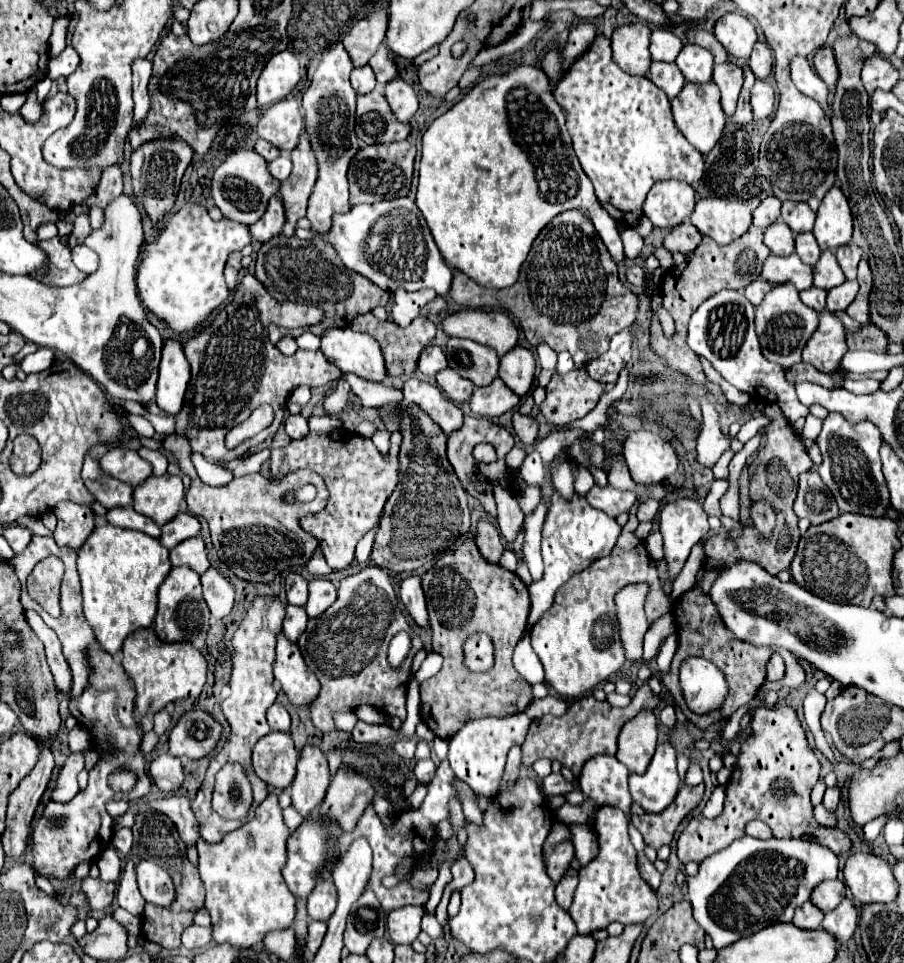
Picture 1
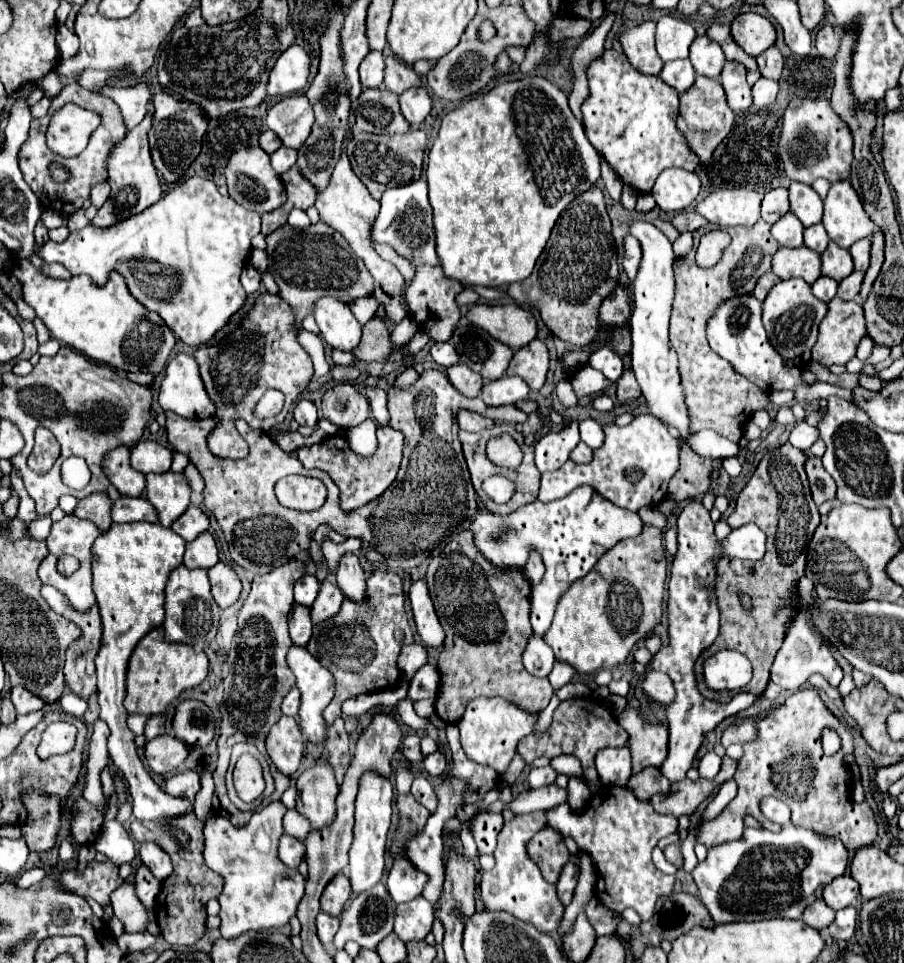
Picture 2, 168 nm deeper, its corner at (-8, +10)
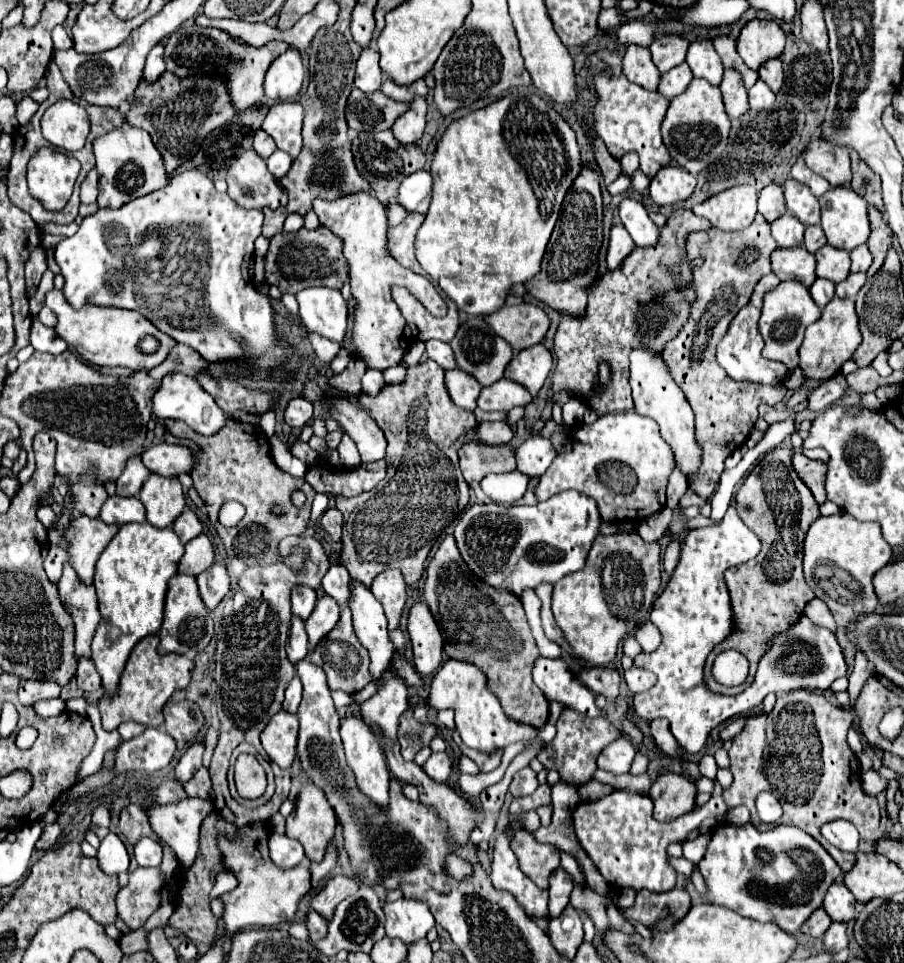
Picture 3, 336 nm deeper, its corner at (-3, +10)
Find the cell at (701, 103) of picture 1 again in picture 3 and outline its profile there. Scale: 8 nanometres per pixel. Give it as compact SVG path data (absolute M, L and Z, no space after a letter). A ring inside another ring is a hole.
M693 78L683 96L669 102L665 120L661 124L663 144L667 146L671 158L691 174L699 174L703 168L721 158L725 146L729 144L729 130L731 120L725 114L719 88L699 78Z

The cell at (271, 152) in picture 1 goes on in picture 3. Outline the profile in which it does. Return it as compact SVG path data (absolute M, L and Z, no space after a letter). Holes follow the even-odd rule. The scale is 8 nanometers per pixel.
M257 130L257 132L255 132L255 138L253 138L253 150L255 150L261 158L267 160L267 158L277 150L277 146L275 146L275 142L271 140L271 136L267 136L267 132Z

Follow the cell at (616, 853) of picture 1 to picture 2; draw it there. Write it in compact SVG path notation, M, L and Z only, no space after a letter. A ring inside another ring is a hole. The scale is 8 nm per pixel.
M608 786L596 792L582 814L570 810L568 804L560 804L548 812L548 826L556 828L562 836L578 838L580 850L586 850L598 870L596 898L612 912L622 914L626 908L634 908L642 920L650 920L656 900L668 896L674 886L674 876L666 876L652 864L652 848L656 842L672 834L678 826L674 816L660 816L650 802L640 802L632 790L620 786Z

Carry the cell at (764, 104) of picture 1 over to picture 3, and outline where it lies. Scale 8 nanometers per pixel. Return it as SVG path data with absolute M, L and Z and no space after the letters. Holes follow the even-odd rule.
M757 80L755 86L749 88L749 104L753 110L769 110L775 102L775 94L767 88L763 80Z

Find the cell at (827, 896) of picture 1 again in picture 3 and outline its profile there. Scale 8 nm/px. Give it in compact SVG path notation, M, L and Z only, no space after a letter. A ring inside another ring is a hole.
M839 882L831 884L831 888L827 890L823 908L827 910L827 914L831 916L833 922L845 922L847 924L849 920L855 918L855 898Z

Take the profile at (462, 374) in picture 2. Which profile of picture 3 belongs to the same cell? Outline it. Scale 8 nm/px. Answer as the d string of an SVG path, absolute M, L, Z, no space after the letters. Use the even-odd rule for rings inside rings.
M453 368L445 372L445 386L455 406L465 410L475 410L475 400L481 392L481 384L467 372Z

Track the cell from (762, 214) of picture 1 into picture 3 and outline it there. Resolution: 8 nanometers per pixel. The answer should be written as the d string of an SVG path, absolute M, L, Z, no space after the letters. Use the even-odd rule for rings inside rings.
M769 184L759 194L759 214L767 222L773 222L785 214L785 198L783 188L779 184Z

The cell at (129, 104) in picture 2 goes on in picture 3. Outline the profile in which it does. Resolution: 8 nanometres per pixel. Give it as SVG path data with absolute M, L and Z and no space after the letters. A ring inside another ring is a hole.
M159 42L147 56L147 64L145 64L145 74L143 80L157 80L163 72L165 72L165 60L163 60L163 52L165 46Z

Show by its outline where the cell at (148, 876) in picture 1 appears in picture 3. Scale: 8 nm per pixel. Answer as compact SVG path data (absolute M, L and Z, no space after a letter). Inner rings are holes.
M141 838L135 844L135 860L139 866L159 866L161 864L161 846L151 838Z

